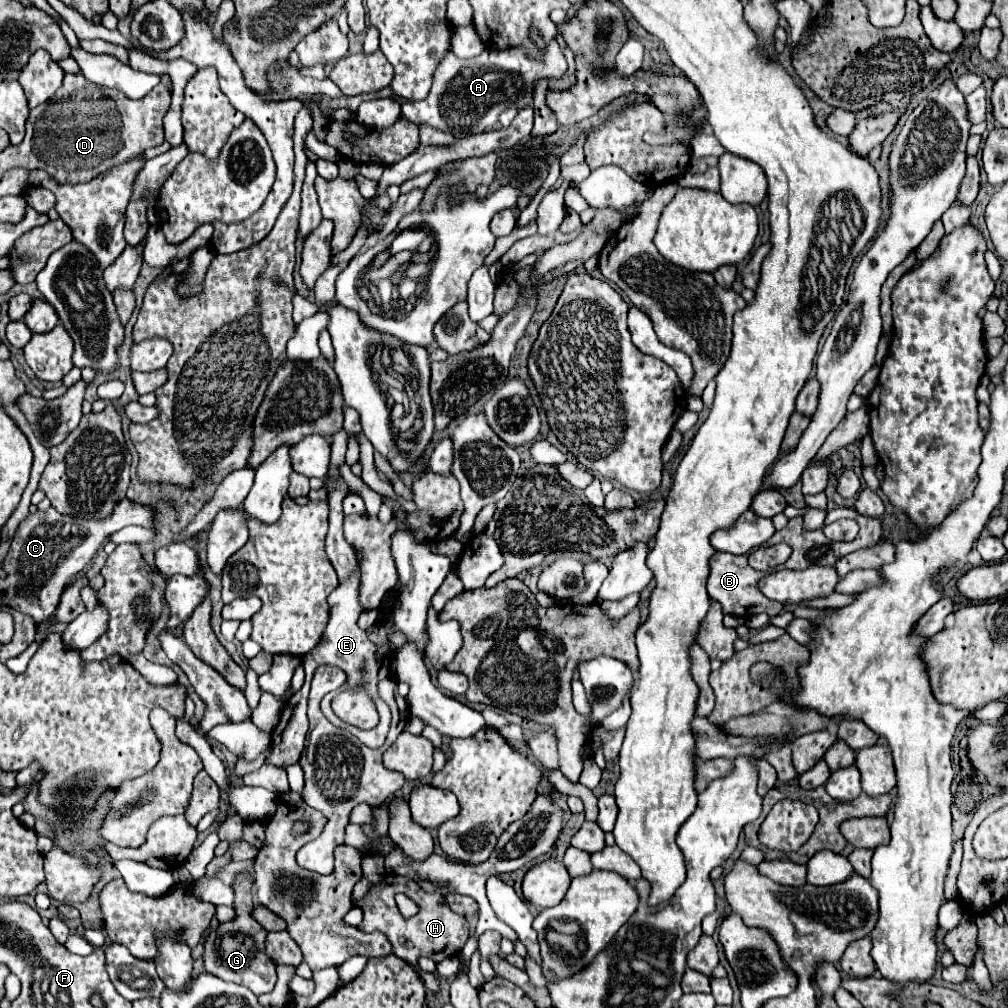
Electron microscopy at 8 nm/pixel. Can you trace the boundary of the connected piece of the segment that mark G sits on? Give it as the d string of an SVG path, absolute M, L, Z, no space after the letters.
M249 868L247 872L239 872L233 882L233 892L235 892L235 918L231 922L219 924L217 930L209 930L205 936L205 970L225 982L235 982L247 986L255 996L269 994L275 988L277 982L277 972L275 972L275 962L265 954L265 938L267 930L253 920L253 910L255 910L255 896L253 896L253 870Z

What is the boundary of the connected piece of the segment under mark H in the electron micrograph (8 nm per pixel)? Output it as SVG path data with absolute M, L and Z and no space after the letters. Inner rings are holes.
M385 874L383 880L379 884L373 884L371 890L359 898L353 900L353 906L363 910L363 922L359 924L359 928L363 932L385 932L395 948L395 954L405 960L407 964L415 966L417 960L421 956L431 958L433 962L441 962L443 956L455 956L467 942L469 938L469 924L463 916L455 914L445 902L443 902L443 894L439 890L435 892L425 892L421 888L419 882L409 880L405 876L397 876L397 874ZM403 892L407 894L411 900L415 900L419 904L419 912L413 918L403 918L397 904L395 904L395 894Z

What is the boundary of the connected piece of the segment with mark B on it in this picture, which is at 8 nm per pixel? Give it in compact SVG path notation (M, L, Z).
M715 552L709 558L709 580L707 580L707 592L713 600L717 600L723 608L723 614L731 614L731 616L741 616L741 618L751 618L755 614L769 614L769 616L777 616L783 606L771 600L765 600L765 596L761 596L757 592L757 582L765 576L765 572L753 570L747 564L747 556L729 556L725 552Z

